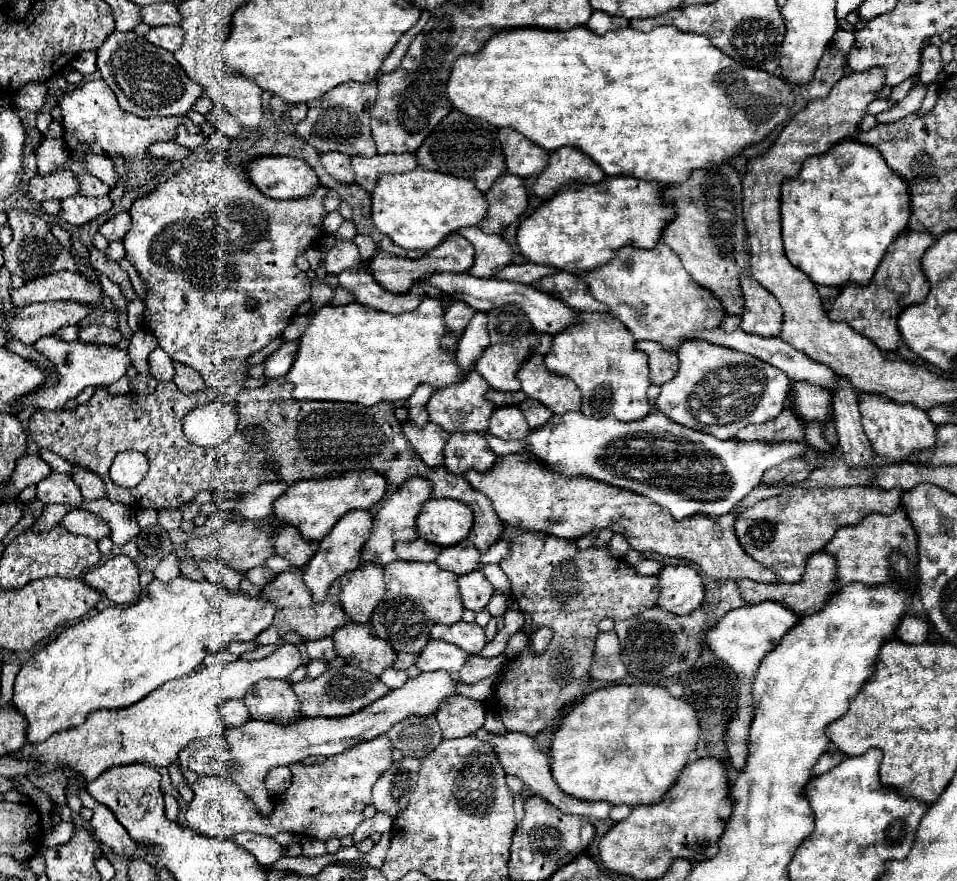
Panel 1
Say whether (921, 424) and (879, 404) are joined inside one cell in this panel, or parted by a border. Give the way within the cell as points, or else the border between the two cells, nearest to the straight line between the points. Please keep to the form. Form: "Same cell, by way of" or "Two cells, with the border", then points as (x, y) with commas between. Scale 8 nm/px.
Same cell, by way of (900, 412)

